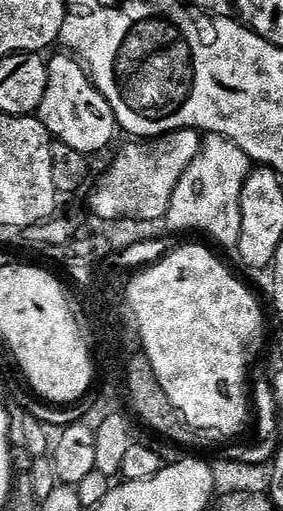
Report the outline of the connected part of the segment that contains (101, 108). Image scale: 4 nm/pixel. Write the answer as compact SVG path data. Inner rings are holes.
M60 53L48 59L47 92L43 92L36 117L41 119L57 142L67 144L67 148L75 148L75 152L80 154L94 156L112 144L113 133L118 133L119 127L111 112L111 104L107 104L97 91L97 85L87 77L86 67L79 64L72 53Z

